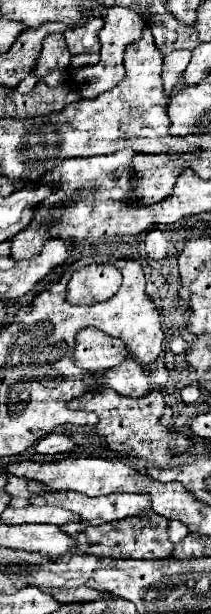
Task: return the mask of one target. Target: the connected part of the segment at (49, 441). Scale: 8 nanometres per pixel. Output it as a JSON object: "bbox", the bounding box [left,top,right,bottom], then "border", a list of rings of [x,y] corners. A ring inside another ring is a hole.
{"bbox":[35,434,75,454],"border":[[[49,434],[35,444],[35,450],[39,454],[65,454],[65,452],[71,452],[73,448],[75,444],[65,434]]]}

